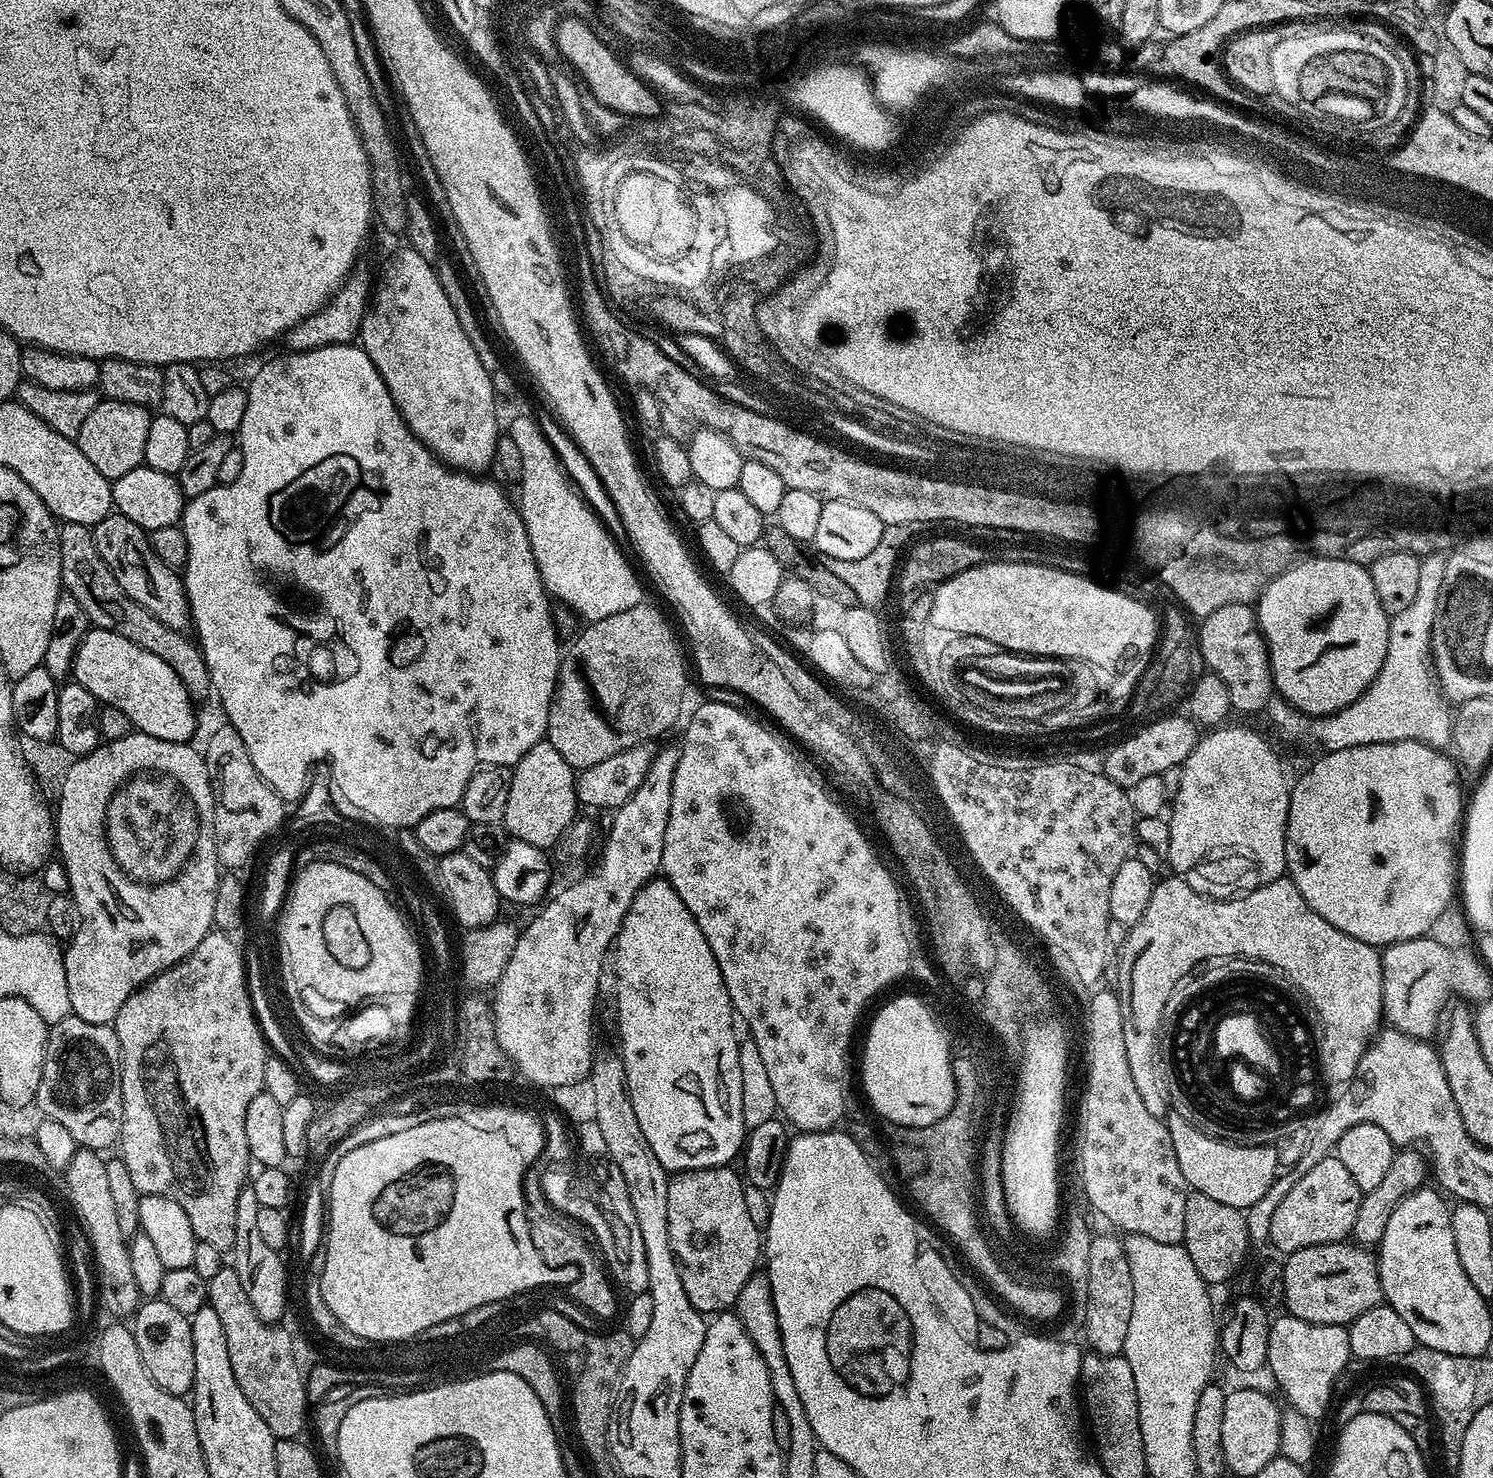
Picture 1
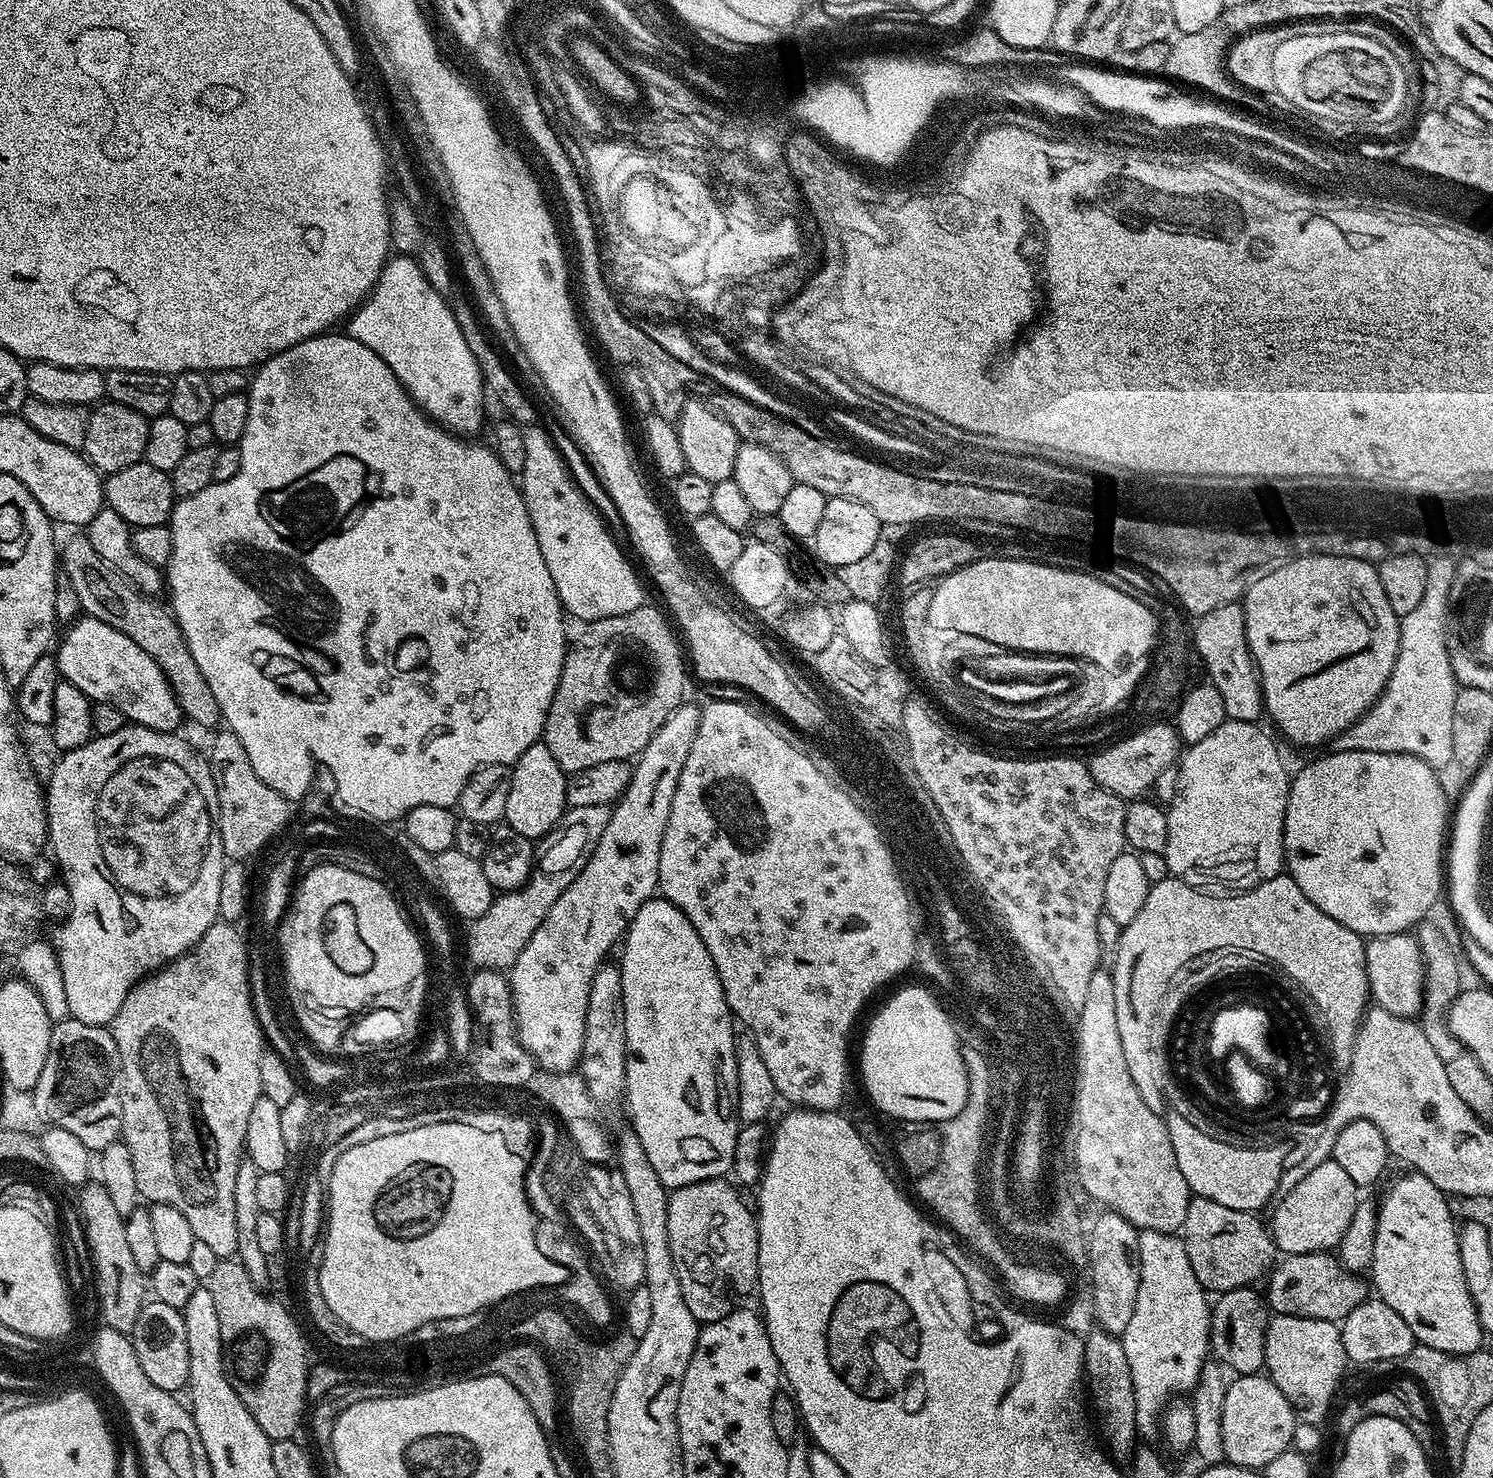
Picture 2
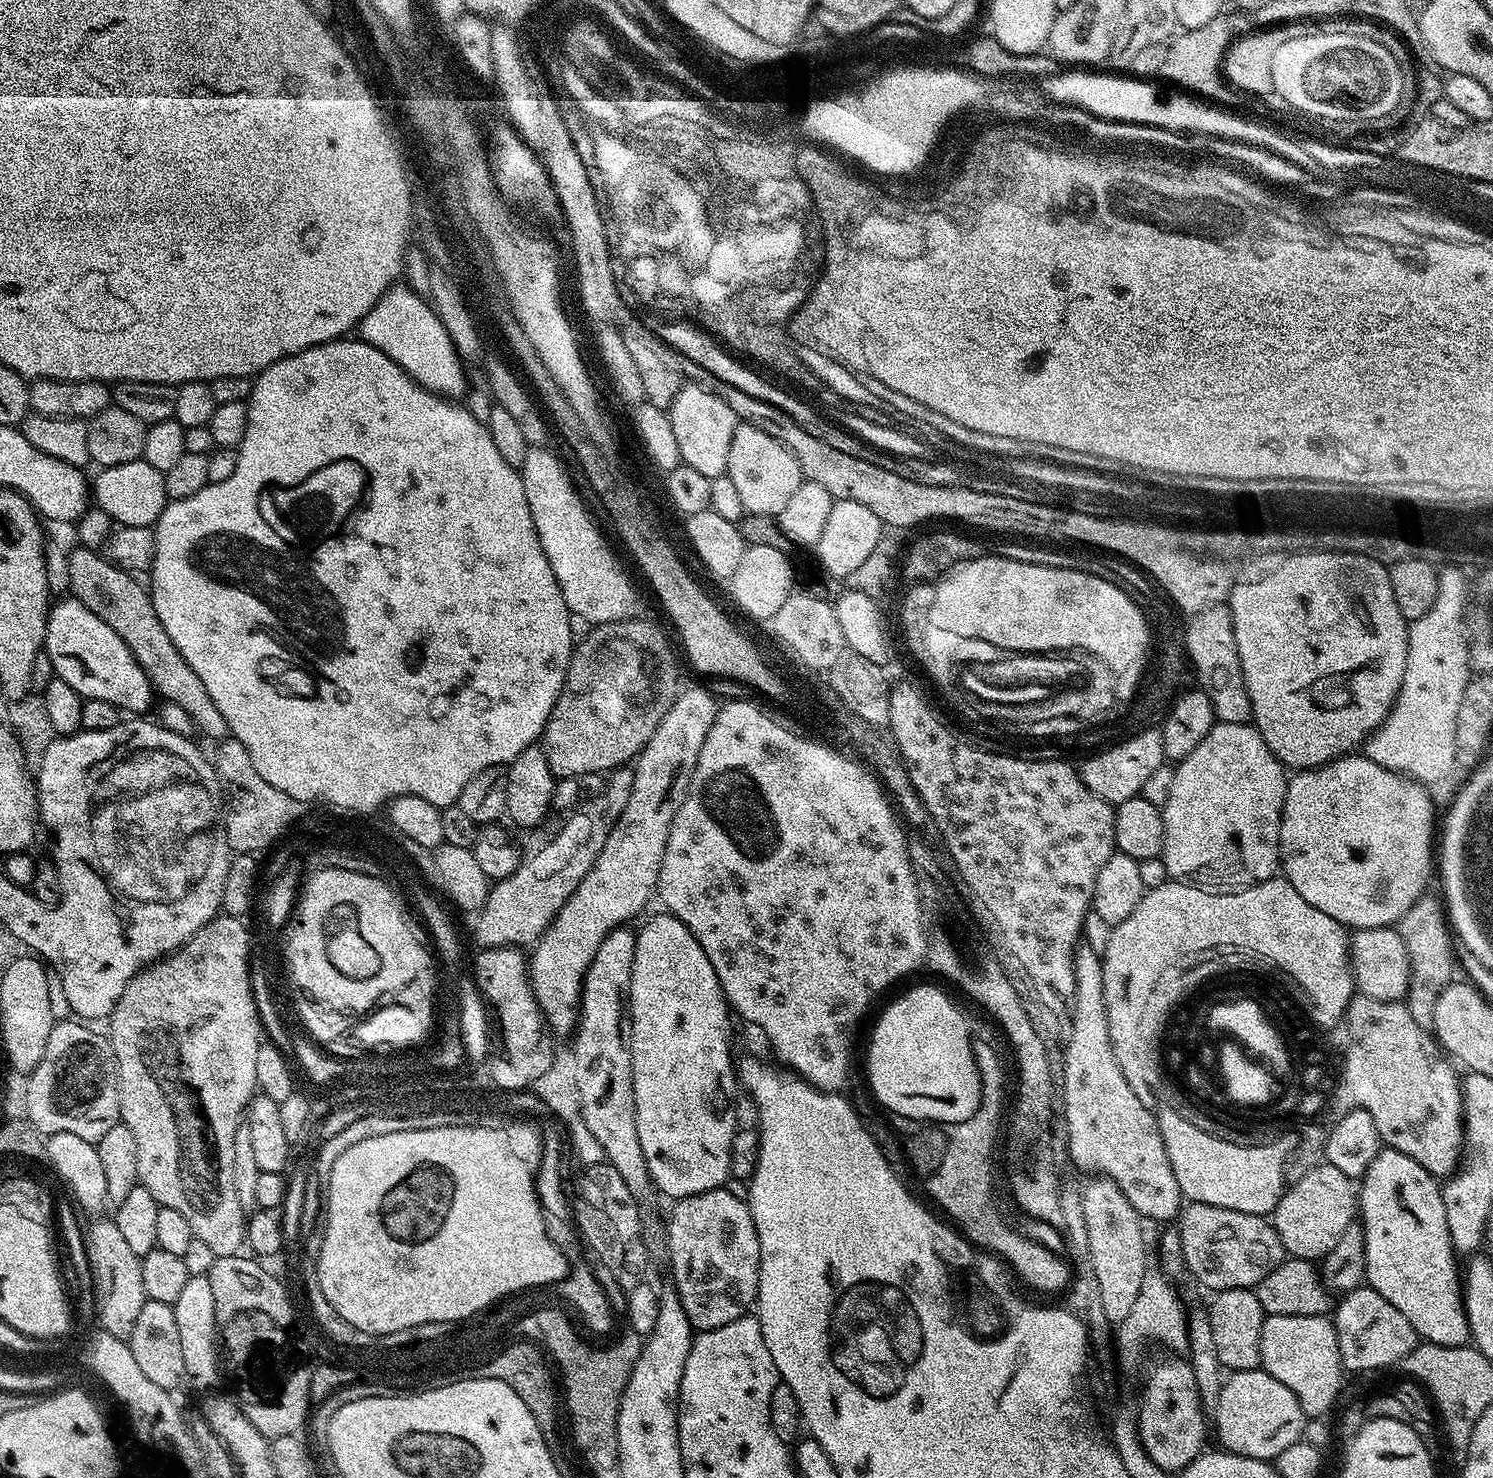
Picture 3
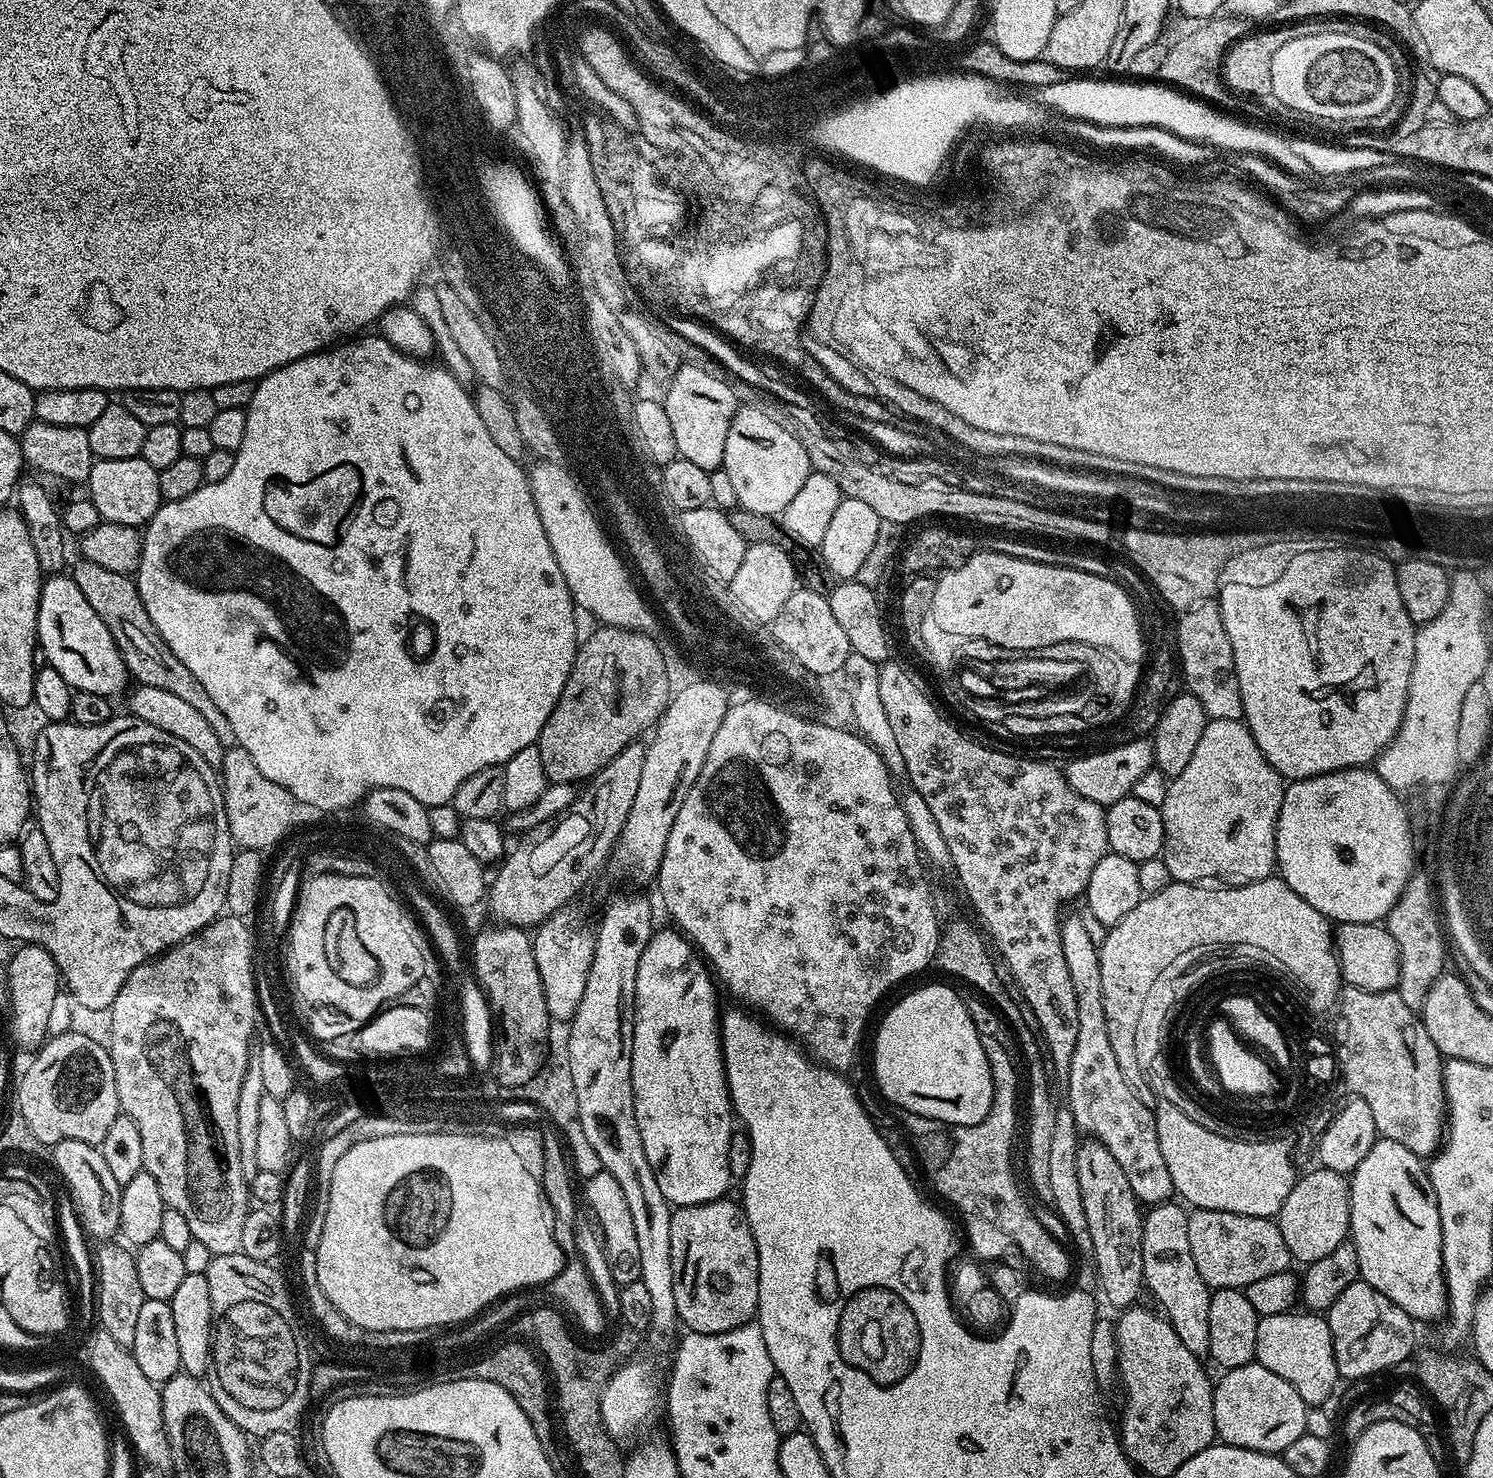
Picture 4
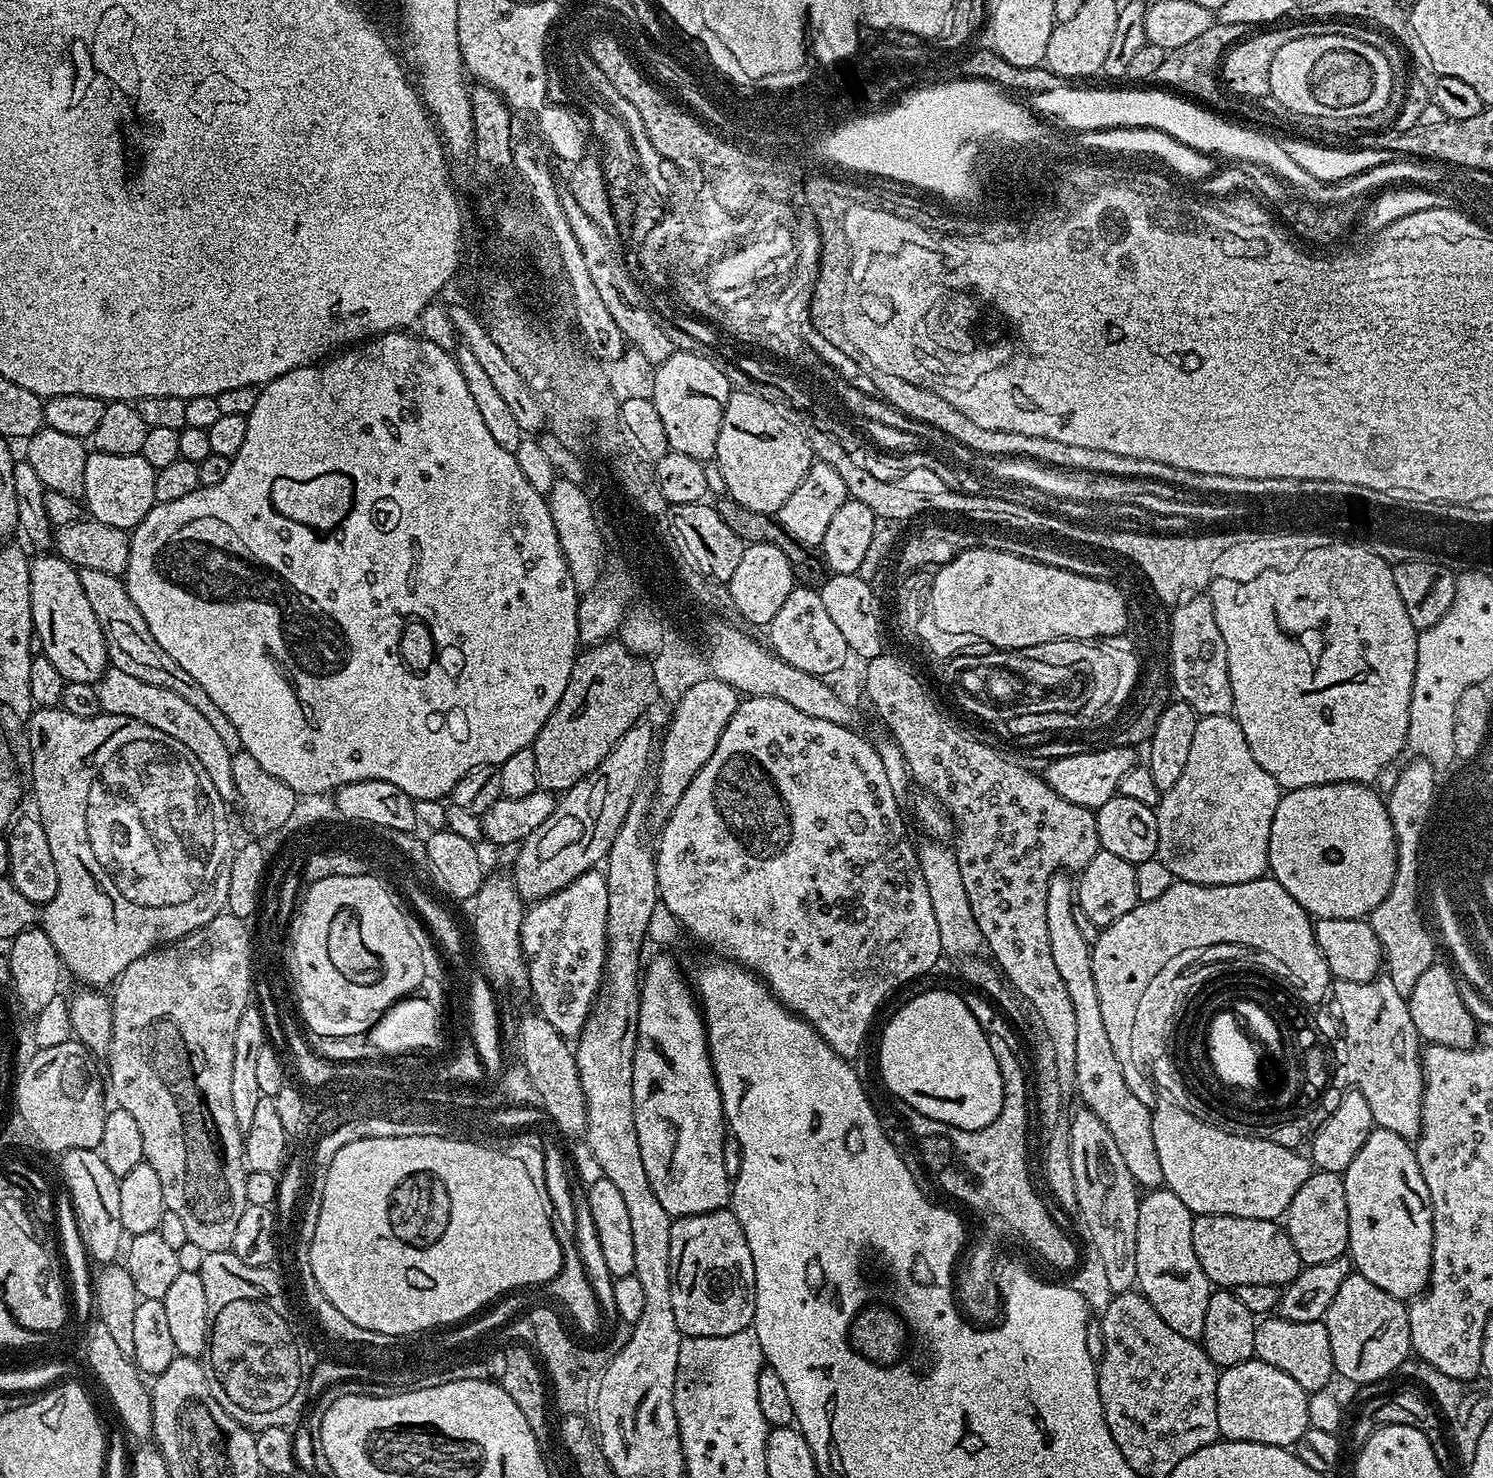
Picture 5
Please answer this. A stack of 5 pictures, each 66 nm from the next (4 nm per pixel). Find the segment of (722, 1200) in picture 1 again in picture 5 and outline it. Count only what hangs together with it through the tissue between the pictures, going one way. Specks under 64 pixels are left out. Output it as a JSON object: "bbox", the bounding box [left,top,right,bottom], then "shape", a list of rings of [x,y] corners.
{"bbox":[670,1207,756,1338],"shape":[[[727,1207],[673,1219],[670,1226],[670,1278],[670,1302],[674,1305],[674,1322],[678,1322],[681,1337],[718,1338],[752,1328],[756,1313],[754,1258],[750,1258],[750,1242],[746,1242],[738,1218]]]}

